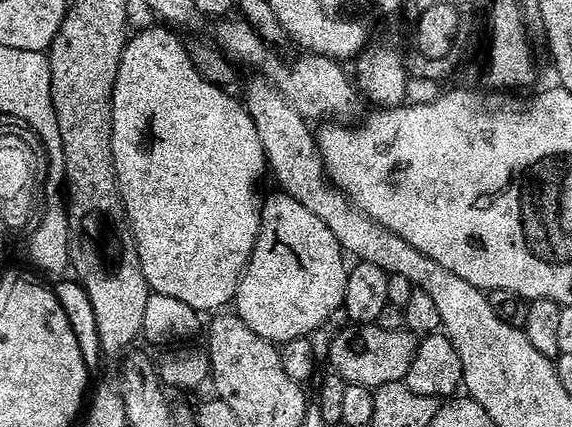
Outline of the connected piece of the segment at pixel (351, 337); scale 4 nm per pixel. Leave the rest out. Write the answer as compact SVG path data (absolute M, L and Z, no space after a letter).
M347 325L332 339L328 347L328 363L345 383L373 389L387 383L399 383L406 377L414 361L417 336L407 329L391 331L375 325Z

